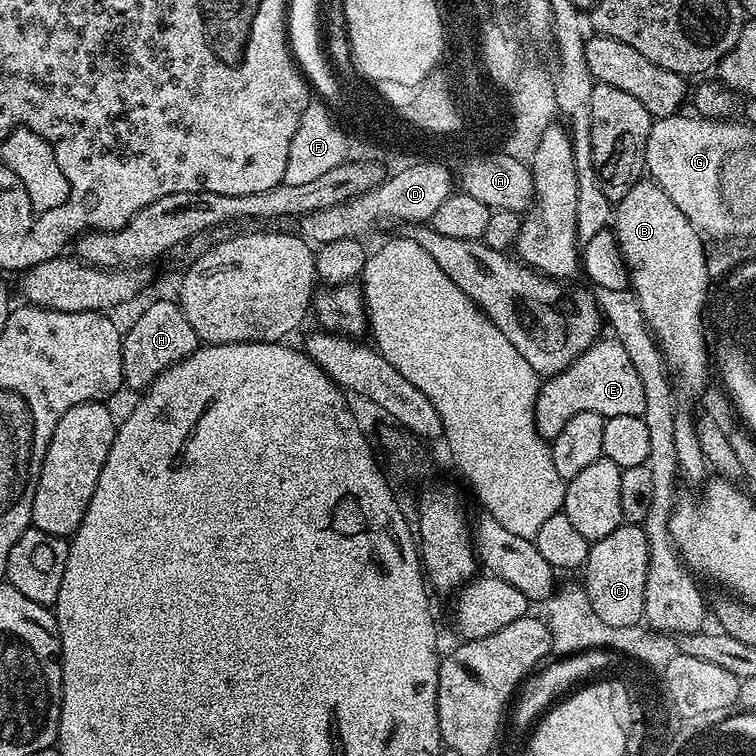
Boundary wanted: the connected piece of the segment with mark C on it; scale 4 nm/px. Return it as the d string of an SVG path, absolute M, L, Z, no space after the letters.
M621 522L606 534L606 538L589 543L588 557L582 569L582 587L594 614L598 614L607 626L634 627L643 621L647 569L648 543L641 525Z

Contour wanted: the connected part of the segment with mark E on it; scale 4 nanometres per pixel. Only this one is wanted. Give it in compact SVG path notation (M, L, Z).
M597 339L595 344L572 361L566 370L556 376L549 376L540 385L540 393L536 399L536 433L544 440L551 442L556 435L579 412L598 414L605 418L618 414L643 416L644 391L642 378L638 378L638 370L634 370L634 362L622 350L616 339Z

